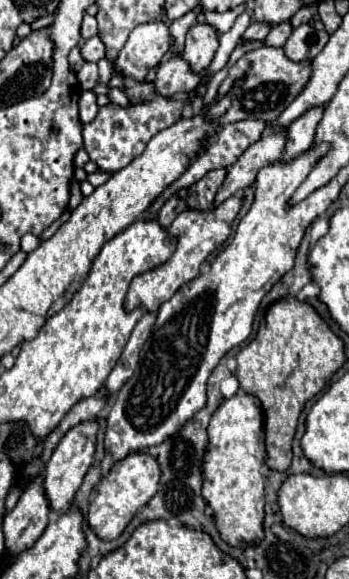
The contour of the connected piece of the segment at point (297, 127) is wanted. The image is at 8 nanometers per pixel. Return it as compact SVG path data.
M314 107L286 129L286 135L290 135L290 139L286 139L286 147L280 157L282 163L290 163L290 159L296 159L298 155L306 153L312 147L314 131L318 121L322 119L322 113L324 113L322 107Z

